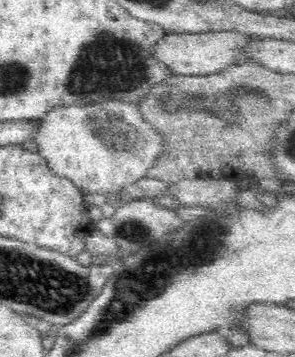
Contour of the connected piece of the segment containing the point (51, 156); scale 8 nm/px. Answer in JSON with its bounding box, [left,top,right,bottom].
[34,100,166,199]

